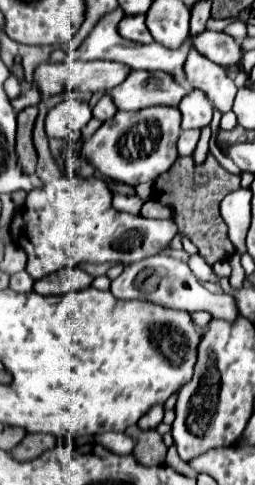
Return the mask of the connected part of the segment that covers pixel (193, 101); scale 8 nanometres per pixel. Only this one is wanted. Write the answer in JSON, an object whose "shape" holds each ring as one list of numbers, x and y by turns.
{"shape":[[192,89,178,105,182,113,182,129,204,129,212,121,212,105,204,93]]}

